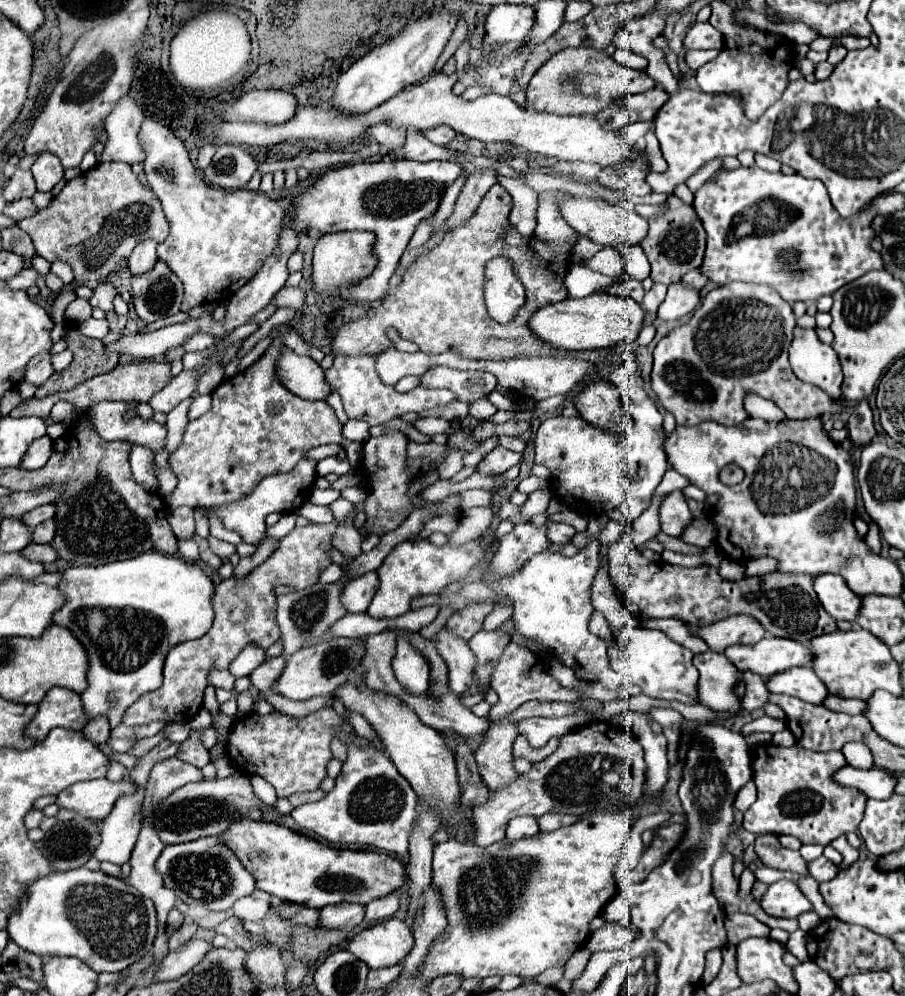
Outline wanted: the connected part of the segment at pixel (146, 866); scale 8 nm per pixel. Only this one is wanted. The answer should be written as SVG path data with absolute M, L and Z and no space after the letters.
M144 818L140 836L136 840L136 846L130 858L132 872L126 882L130 882L142 896L154 902L160 926L166 922L166 916L170 908L174 908L174 902L176 902L174 892L164 886L162 876L154 866L162 850L164 850L164 844L160 842L156 828L148 822L148 818Z

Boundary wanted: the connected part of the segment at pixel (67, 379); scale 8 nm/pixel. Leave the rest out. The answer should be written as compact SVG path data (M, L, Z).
M68 324L64 328L62 338L66 340L68 350L74 354L74 358L66 370L54 372L54 376L50 376L42 386L38 386L36 398L48 396L52 392L62 392L62 390L74 388L82 380L86 380L94 374L108 372L118 364L116 352L106 354L106 348L100 340L80 334L74 324Z

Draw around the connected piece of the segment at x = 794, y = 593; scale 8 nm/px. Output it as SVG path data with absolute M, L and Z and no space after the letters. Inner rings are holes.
M632 524L626 526L626 532L618 542L608 546L608 562L614 586L626 596L626 610L638 622L674 616L692 626L706 626L734 614L744 614L758 620L772 636L792 638L798 642L810 642L816 636L838 630L836 620L826 614L824 608L818 608L820 602L812 588L812 574L774 572L752 576L742 582L730 582L718 574L716 566L682 568L662 560L650 562L638 554L636 544L632 542Z

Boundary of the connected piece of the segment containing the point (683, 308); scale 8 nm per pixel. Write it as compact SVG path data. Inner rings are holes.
M672 282L668 286L666 300L658 308L658 316L662 322L672 322L684 318L700 304L700 290L688 286L684 282Z

